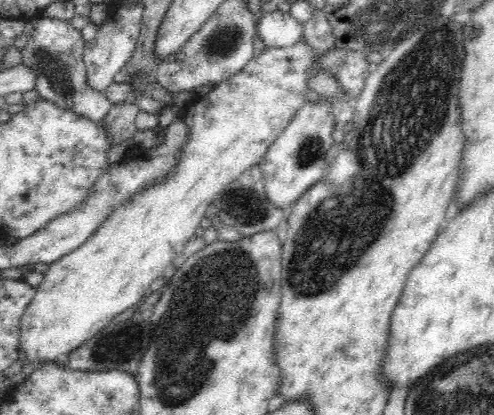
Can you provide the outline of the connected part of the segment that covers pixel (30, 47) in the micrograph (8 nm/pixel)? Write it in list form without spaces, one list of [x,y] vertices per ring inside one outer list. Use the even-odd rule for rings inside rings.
[[[40,16],[32,35],[19,43],[22,65],[35,75],[34,90],[41,100],[53,101],[54,105],[87,117],[90,121],[103,121],[112,102],[104,91],[92,89],[87,83],[87,67],[83,61],[84,44],[81,31],[68,20]]]

